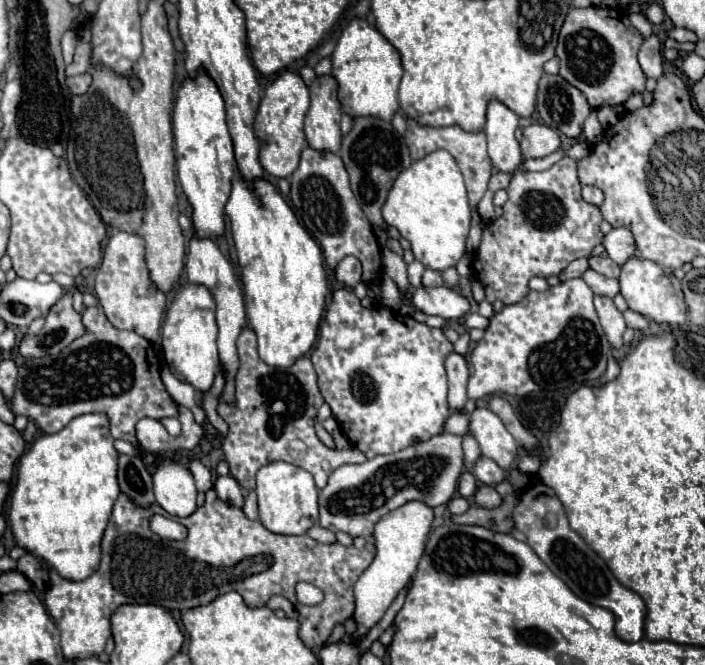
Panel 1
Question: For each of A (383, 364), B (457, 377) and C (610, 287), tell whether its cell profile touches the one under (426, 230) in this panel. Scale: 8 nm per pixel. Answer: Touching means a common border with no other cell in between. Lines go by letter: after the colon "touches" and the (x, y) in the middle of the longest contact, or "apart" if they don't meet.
A: apart
B: apart
C: apart

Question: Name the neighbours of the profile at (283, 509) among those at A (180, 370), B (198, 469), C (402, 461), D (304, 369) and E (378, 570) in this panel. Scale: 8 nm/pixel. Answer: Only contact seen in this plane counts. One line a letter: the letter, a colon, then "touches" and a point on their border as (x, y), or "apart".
A: apart
B: apart
C: touches (318, 505)
D: touches (268, 463)
E: apart

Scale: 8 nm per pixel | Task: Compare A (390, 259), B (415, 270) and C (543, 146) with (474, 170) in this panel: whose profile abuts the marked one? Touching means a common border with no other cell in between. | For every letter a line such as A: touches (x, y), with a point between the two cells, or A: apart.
A: apart
B: apart
C: apart

